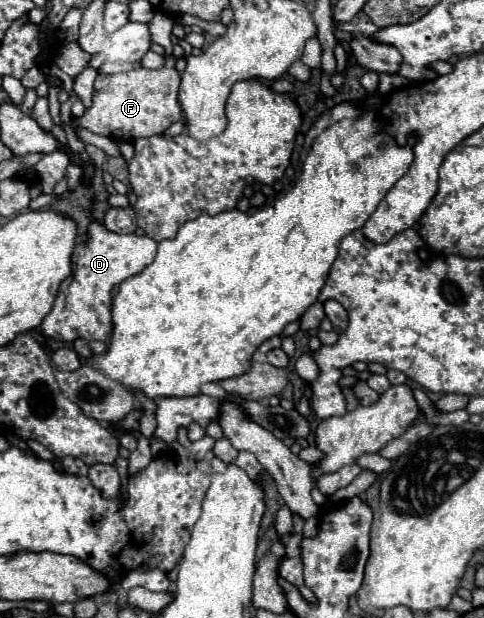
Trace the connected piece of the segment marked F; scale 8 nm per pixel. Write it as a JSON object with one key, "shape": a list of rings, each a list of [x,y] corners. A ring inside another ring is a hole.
{"shape":[[[176,44],[174,56],[166,58],[166,66],[160,70],[136,68],[130,72],[96,78],[92,108],[88,108],[82,118],[74,118],[72,122],[120,142],[134,142],[138,138],[164,134],[174,122],[183,117],[182,108],[178,104],[180,82],[178,72],[174,70],[174,62],[182,54],[184,54],[182,46]]]}

